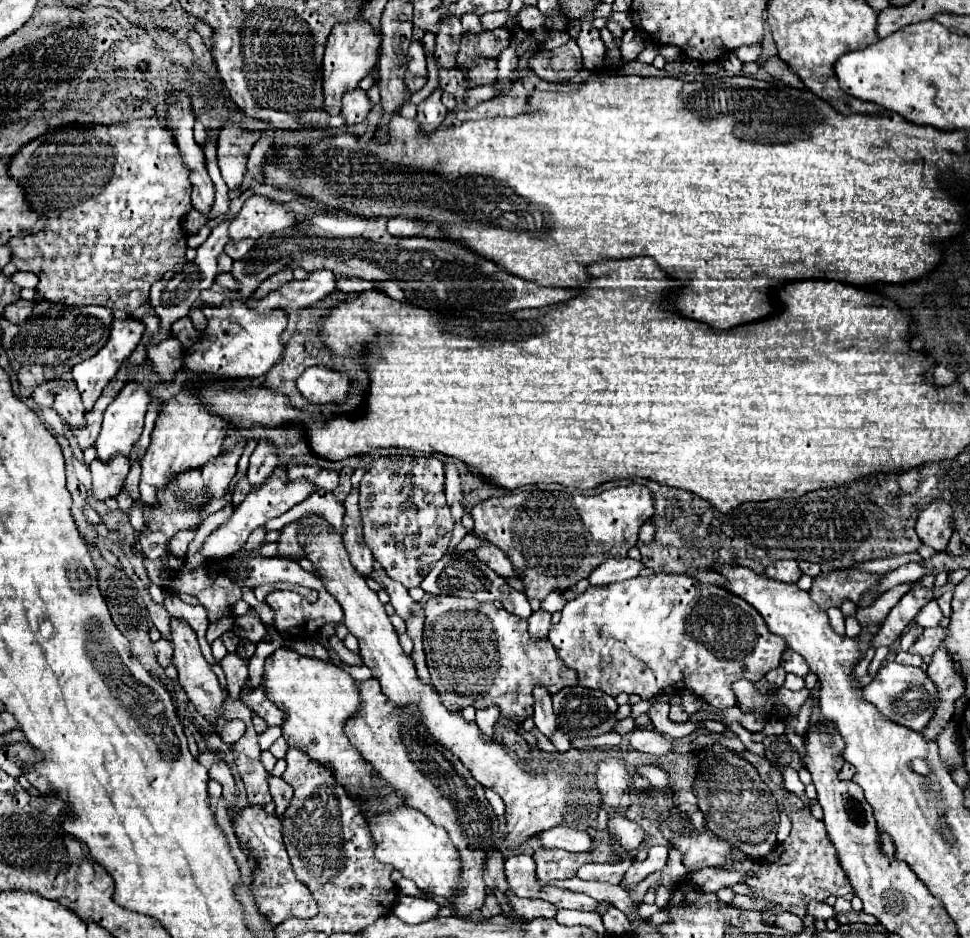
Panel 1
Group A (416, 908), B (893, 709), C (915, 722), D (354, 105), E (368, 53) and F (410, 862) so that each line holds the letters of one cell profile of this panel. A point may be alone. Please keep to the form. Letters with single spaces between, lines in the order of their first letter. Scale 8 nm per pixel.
A
B C
D
E
F

